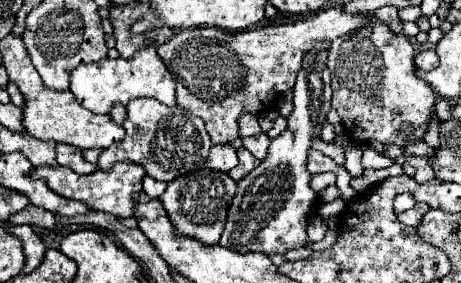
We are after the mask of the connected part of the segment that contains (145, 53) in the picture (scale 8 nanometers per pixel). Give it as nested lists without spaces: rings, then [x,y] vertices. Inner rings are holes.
[[[143,47],[131,59],[121,59],[121,57],[109,59],[107,57],[99,63],[79,65],[71,73],[69,89],[75,95],[75,99],[79,103],[83,103],[83,107],[87,107],[93,113],[101,113],[101,115],[107,115],[111,111],[111,107],[117,103],[127,107],[127,103],[137,97],[153,97],[153,99],[161,101],[163,105],[177,105],[175,81],[173,81],[171,73],[167,71],[163,59],[159,59],[155,47]]]

